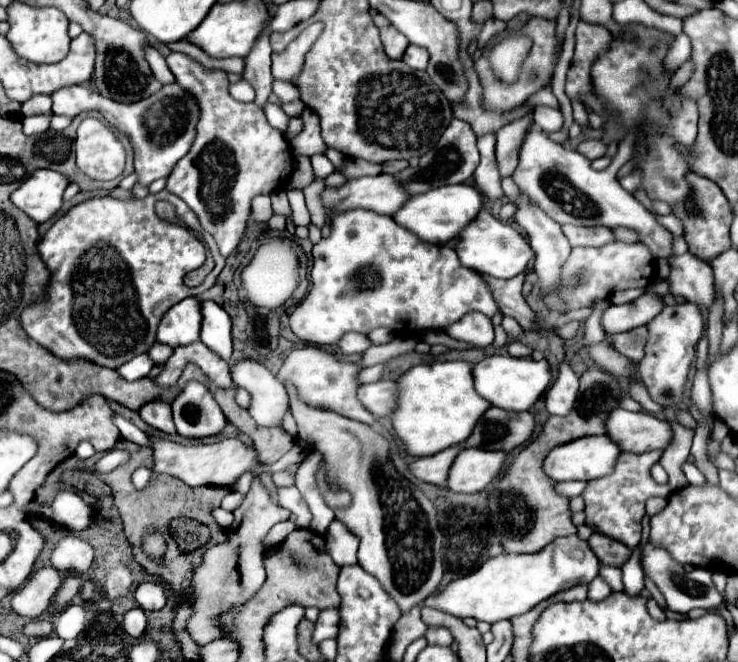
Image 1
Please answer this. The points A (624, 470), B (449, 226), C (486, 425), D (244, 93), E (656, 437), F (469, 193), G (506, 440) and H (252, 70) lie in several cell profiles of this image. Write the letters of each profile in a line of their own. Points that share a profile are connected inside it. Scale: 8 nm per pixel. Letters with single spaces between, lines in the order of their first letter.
A
B F
C G
D
E
H

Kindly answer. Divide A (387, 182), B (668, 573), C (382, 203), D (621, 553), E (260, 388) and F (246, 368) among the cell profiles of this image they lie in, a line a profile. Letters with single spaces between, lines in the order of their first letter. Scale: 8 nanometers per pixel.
A C
B
D
E F

